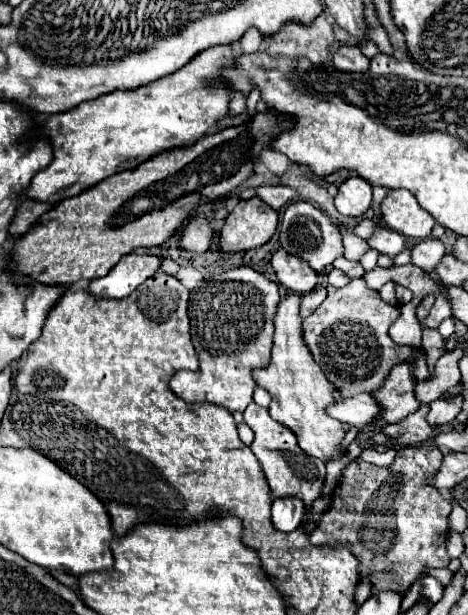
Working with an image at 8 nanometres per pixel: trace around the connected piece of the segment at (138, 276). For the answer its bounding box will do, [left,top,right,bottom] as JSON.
[88,252,160,298]

